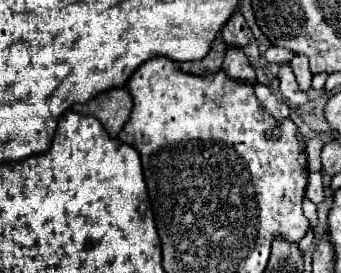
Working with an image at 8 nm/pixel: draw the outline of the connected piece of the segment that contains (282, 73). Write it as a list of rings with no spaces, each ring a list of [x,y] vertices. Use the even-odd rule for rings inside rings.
[[[284,63],[280,65],[280,71],[278,71],[278,79],[280,79],[280,93],[294,105],[302,105],[308,101],[306,93],[298,89],[298,83],[296,83],[296,77],[290,69],[290,63]]]

